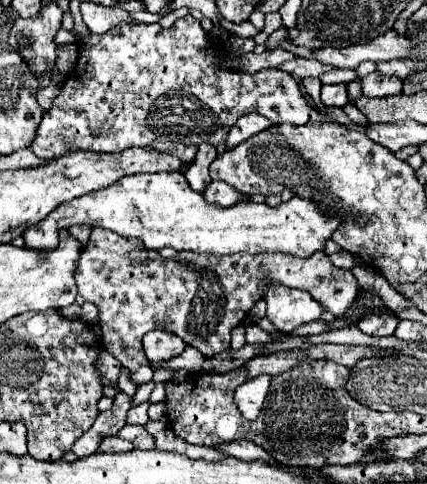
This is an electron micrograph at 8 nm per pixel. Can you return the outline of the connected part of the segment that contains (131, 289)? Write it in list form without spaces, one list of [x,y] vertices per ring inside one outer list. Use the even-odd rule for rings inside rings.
[[[94,228],[88,240],[86,250],[82,252],[78,274],[76,274],[78,294],[84,300],[90,300],[100,310],[100,328],[104,348],[130,372],[130,380],[138,386],[152,380],[150,362],[142,350],[142,336],[150,330],[166,330],[180,336],[188,346],[198,348],[202,354],[212,356],[224,350],[230,350],[230,332],[238,324],[244,322],[250,308],[264,298],[266,286],[288,286],[310,292],[310,296],[322,304],[324,310],[332,312],[334,316],[342,314],[350,302],[354,302],[360,286],[350,270],[336,268],[324,252],[314,254],[306,262],[298,258],[286,258],[286,254],[258,254],[250,258],[250,254],[230,254],[230,256],[210,256],[210,254],[196,254],[196,252],[178,252],[174,258],[160,258],[154,250],[144,250],[140,240],[136,238],[122,238],[116,232]]]

